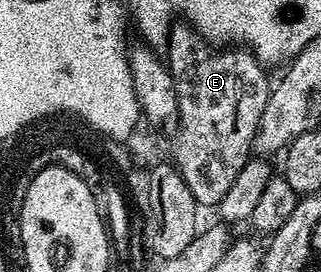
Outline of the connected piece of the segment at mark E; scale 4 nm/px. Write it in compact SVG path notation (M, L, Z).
M190 25L179 26L172 26L171 34L168 35L165 44L165 50L167 50L167 55L165 51L165 62L171 69L171 76L177 89L177 105L181 114L183 114L183 131L182 134L179 134L178 150L173 156L173 166L185 181L185 185L189 185L189 193L193 193L196 204L200 208L211 207L211 209L215 209L218 208L221 197L225 197L225 193L229 193L229 185L233 185L233 181L237 181L237 173L241 173L241 169L246 165L248 159L252 158L255 134L259 128L261 113L265 113L267 98L271 96L272 84L267 83L267 75L263 72L266 71L264 64L260 63L250 51L246 49L213 49L212 44L204 39L194 27Z

